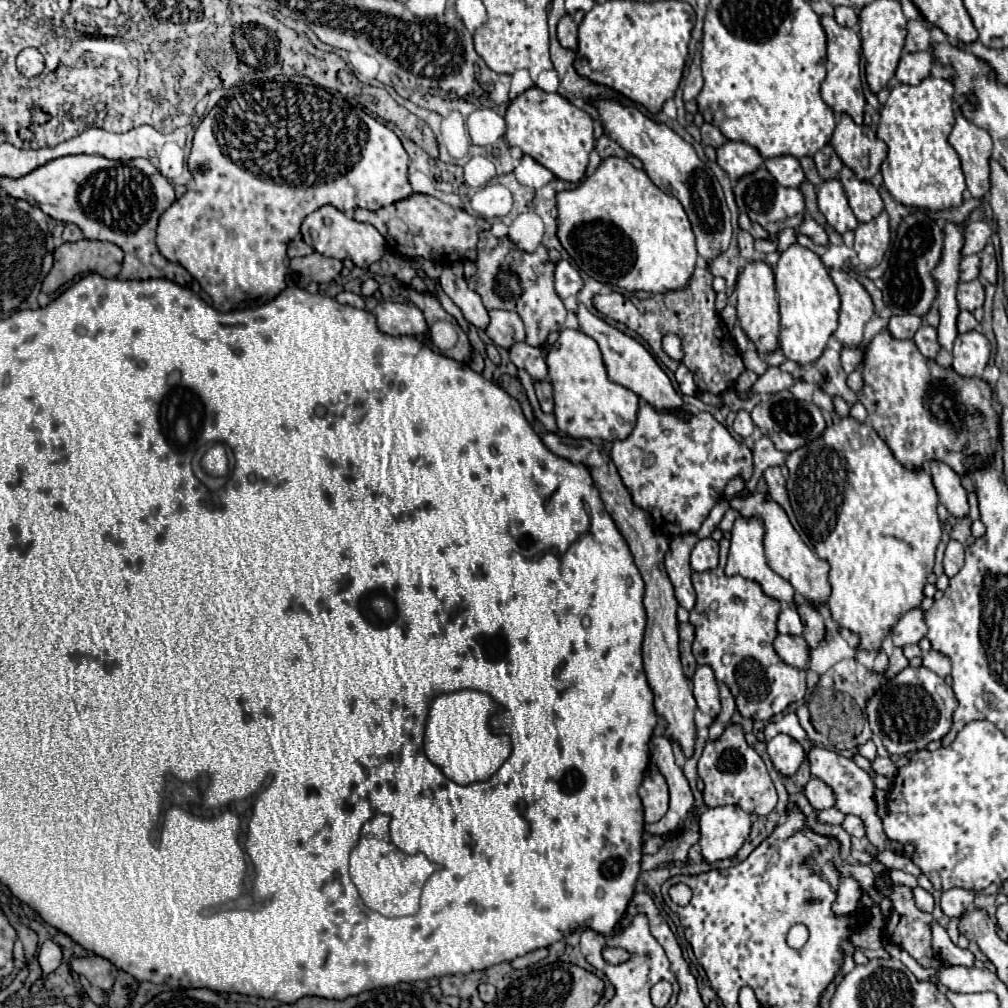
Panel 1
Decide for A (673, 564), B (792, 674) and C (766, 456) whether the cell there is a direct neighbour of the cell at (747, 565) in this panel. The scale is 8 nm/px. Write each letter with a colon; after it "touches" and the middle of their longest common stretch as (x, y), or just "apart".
A: apart
B: touches (748, 578)
C: apart

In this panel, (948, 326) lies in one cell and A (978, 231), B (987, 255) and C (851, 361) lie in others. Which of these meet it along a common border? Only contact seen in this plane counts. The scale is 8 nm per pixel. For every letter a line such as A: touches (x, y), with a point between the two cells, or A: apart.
A: touches (962, 242)
B: apart
C: apart

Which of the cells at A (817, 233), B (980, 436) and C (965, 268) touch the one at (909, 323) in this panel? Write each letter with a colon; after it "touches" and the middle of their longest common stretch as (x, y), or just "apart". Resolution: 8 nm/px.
A: apart
B: touches (895, 337)
C: apart

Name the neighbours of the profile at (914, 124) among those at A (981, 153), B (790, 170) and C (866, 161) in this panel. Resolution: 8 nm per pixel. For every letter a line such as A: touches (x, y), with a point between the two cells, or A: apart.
A: touches (956, 151)
B: apart
C: touches (886, 148)

